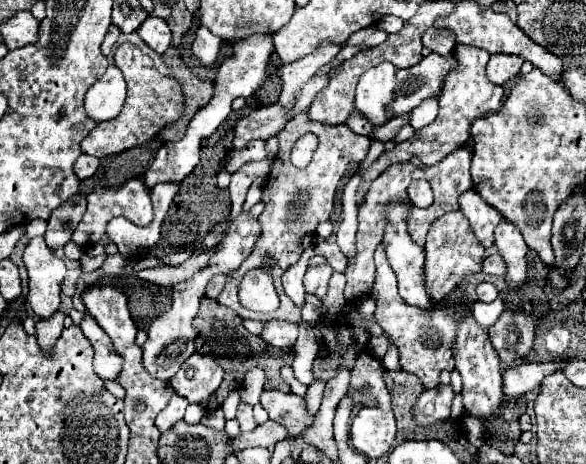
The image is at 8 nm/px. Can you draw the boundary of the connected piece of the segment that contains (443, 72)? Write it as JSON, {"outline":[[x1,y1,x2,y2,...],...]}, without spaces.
{"outline":[[427,55,421,63,407,69,397,69,399,87,395,93,395,115,407,115,423,99,439,97,443,91,445,77,455,69,455,55]]}

